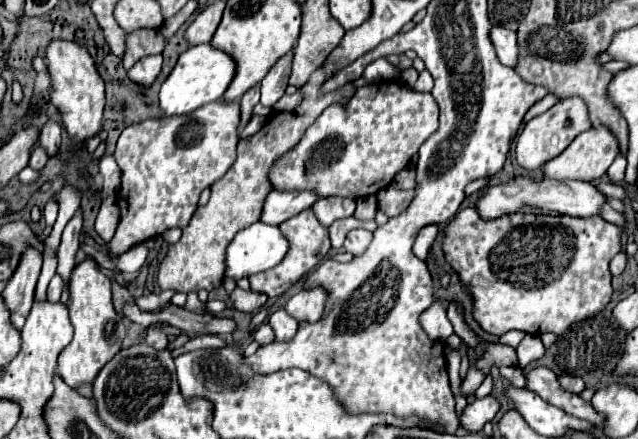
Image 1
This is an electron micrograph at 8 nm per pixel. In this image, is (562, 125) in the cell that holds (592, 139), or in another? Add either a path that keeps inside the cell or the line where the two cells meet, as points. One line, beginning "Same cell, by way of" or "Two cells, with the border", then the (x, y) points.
Two cells, with the border (547, 162), (550, 162), (553, 158), (559, 156), (563, 150), (566, 150), (569, 144), (572, 144), (573, 140), (581, 132), (590, 130), (592, 127)

